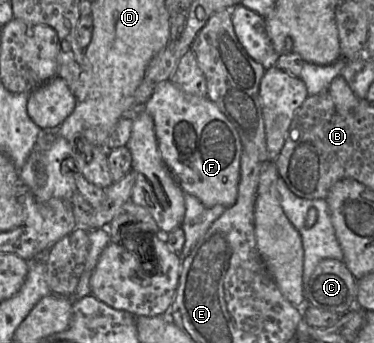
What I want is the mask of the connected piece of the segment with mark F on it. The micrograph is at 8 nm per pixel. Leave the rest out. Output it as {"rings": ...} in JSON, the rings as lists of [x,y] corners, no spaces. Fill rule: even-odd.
{"rings":[[[169,80],[163,82],[156,88],[154,93],[151,95],[149,100],[144,104],[142,108],[153,118],[155,134],[161,158],[167,166],[167,168],[169,169],[172,176],[174,177],[174,179],[176,180],[176,182],[178,183],[178,185],[183,190],[183,192],[195,196],[205,207],[213,207],[218,204],[224,205],[225,207],[232,206],[236,202],[238,195],[240,162],[243,148],[239,134],[237,133],[235,127],[221,112],[218,106],[214,102],[212,102],[208,97],[198,97],[184,92]]]}

